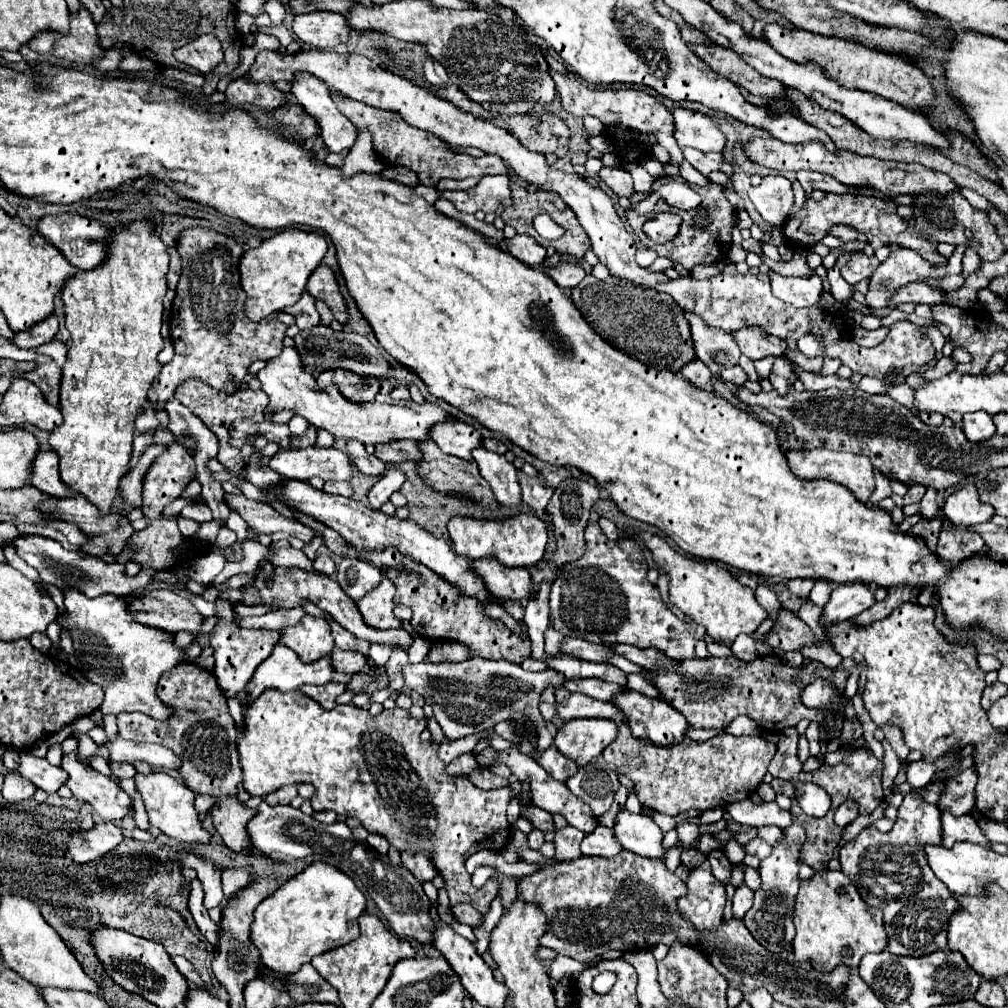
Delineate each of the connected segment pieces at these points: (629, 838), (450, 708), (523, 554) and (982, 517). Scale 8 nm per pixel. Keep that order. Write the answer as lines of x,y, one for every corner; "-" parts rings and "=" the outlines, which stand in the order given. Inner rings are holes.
622,809
616,815
616,825
612,831
616,841
626,851
632,851
636,855
650,857
650,859
664,855
664,849
662,849
664,833
648,815
630,813
=
472,657
460,663
408,663
402,669
402,677
406,687
414,689
424,697
424,701
432,707
436,721
442,731
450,739
468,737
472,733
480,733
484,729
492,729
496,723
506,719
528,717
536,725
540,725
538,699
548,685
564,687
566,677
560,673
560,683
552,683
550,679
542,679
542,673
524,671
516,663
508,661
490,661
482,657
=
518,515
506,521
480,521
480,519
466,519
466,517
454,517
448,523
448,531
454,543
454,551
458,555
466,555
472,561
478,559
498,559
504,567
532,567
536,565
542,555
544,547
548,543
548,529
542,519
536,519
534,515
=
968,483
962,489
950,493
942,511
954,525
960,525
960,527
984,523
994,515
992,505
980,503
974,483

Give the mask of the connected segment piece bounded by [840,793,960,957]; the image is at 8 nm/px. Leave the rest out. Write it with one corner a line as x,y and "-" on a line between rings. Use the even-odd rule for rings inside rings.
908,793
888,833
880,833
870,825
858,839
840,849
842,873
858,887
862,899
870,907
878,907
884,913
884,929
888,933
886,951
894,955
922,957
946,949
948,921
960,911
956,897
932,873
924,845
942,845
942,811
936,805
916,799
914,793

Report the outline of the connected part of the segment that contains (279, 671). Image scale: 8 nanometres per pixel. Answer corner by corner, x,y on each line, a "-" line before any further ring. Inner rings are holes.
282,643
274,645
274,651
270,653
270,657
266,661
260,663
260,667
256,669
252,681
246,685
246,689
238,695
238,699
242,701
242,705
246,705
246,701
258,697
260,693
264,693
266,689
274,687
280,691
292,691
298,689
304,683
314,683
314,685
324,685
328,681
332,681
336,675
336,669
332,669
332,657
320,657
320,661
312,661
312,663
304,663
296,657
296,653
292,649
288,649

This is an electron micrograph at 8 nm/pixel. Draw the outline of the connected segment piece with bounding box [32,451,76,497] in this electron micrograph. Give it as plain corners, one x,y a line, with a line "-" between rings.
40,451
36,461
32,463
32,487
40,489
42,493
54,495
54,497
76,497
74,489
68,489
68,485
64,485
60,481
60,471
58,471
58,461
60,457
56,457
56,453
52,451

